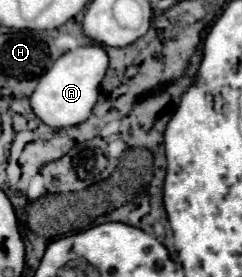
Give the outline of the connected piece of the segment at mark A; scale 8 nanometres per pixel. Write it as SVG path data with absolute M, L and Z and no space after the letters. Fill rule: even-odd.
M98 44L80 46L78 50L70 50L62 54L54 66L40 78L38 88L30 96L30 106L34 114L48 126L62 128L62 126L74 126L88 118L90 110L96 104L98 88L108 70L108 54Z

